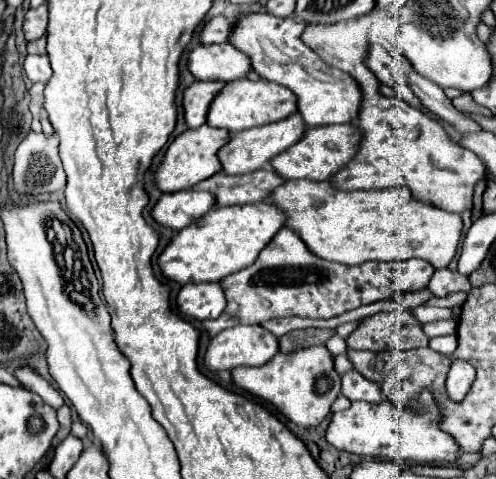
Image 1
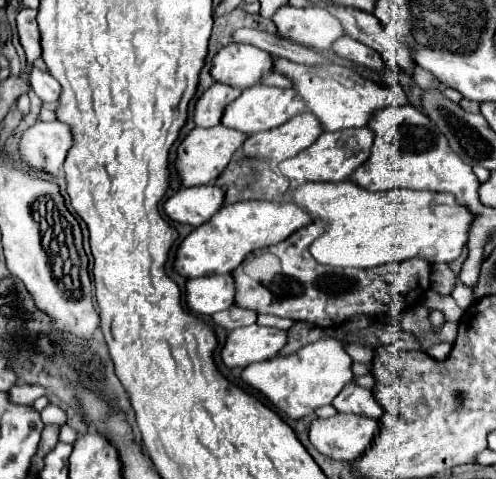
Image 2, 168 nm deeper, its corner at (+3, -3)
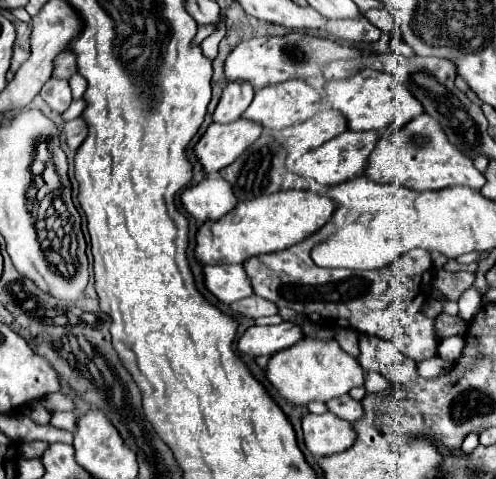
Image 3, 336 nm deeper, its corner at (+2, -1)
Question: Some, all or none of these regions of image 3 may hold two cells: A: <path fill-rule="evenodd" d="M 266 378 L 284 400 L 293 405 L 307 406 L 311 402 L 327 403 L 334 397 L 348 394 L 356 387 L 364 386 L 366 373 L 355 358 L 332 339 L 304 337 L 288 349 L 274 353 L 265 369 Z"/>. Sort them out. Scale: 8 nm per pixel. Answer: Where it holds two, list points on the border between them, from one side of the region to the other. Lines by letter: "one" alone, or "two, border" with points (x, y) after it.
A: one

